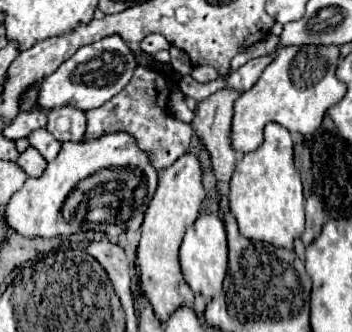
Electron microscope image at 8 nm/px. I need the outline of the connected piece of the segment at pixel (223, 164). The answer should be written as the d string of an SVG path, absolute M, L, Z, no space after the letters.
M223 88L215 94L211 94L209 98L201 100L199 102L199 110L195 112L195 118L193 118L193 128L197 130L197 136L201 138L201 142L205 144L205 148L209 150L211 154L211 162L213 162L213 170L215 170L215 176L219 180L219 190L223 194L223 198L227 198L227 192L229 192L229 178L233 174L233 168L235 168L235 160L237 160L237 152L233 150L231 146L231 120L233 120L233 102L239 98L239 92L235 90L229 90L229 88Z

